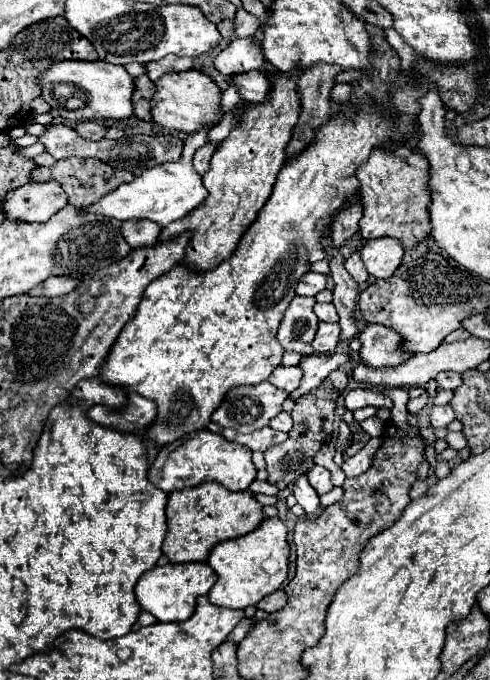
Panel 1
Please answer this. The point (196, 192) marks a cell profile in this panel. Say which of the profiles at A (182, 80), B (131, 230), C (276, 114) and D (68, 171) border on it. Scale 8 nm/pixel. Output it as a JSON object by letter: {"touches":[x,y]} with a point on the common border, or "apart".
{"A":{"touches":[200,128]},"B":{"touches":[143,218]},"C":{"touches":[194,208]},"D":{"touches":[108,193]}}

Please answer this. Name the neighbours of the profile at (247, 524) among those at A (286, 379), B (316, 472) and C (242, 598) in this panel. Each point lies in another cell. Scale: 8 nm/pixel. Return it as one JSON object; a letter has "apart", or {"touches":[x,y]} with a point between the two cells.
{"A":"apart","B":"apart","C":{"touches":[234,538]}}

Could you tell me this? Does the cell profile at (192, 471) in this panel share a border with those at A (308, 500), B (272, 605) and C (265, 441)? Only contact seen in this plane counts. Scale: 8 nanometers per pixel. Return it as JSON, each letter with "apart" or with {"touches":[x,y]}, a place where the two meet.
{"A":"apart","B":"apart","C":{"touches":[243,444]}}

